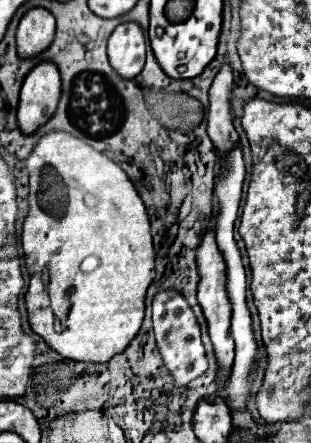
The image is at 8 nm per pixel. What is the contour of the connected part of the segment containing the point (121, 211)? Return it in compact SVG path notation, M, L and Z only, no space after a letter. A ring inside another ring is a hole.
M47 133L39 139L37 147L33 149L33 153L29 155L29 159L25 161L25 167L29 171L29 213L25 217L23 223L23 251L25 251L25 265L31 273L31 281L29 281L29 289L25 293L25 303L27 303L27 313L29 313L29 325L31 329L59 355L63 355L65 359L73 359L73 361L89 361L89 363L107 363L113 355L123 353L129 343L133 341L133 337L139 333L143 317L145 317L145 293L149 289L149 285L155 279L155 247L153 247L153 233L151 233L151 223L149 223L149 215L145 209L145 203L141 201L139 193L135 191L131 179L127 177L127 173L107 155L95 151L93 147L89 147L87 143L83 143L81 139L69 135L69 133ZM87 257L97 257L99 265L95 267L95 271L87 273L81 269L81 263Z

